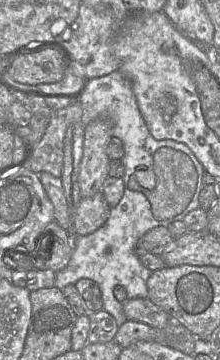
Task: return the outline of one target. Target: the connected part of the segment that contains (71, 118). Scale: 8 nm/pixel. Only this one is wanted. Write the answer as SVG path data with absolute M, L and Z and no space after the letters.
M76 94L70 99L75 99L69 106L53 110L47 129L33 149L33 155L28 168L34 173L48 172L61 178L63 172L64 138L66 131L72 124L81 120L83 109L79 102L81 94Z

